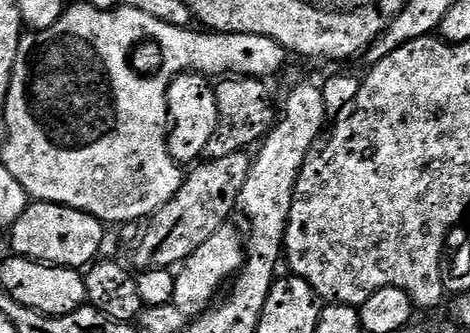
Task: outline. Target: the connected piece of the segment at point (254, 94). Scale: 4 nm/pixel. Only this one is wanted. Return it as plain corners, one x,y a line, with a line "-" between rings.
224,77
215,84
220,123
216,126
216,136
210,145
206,145
205,160
216,160
236,151
244,151
250,148
251,143
259,144
271,131
274,111
272,115
272,95
268,92
268,85
263,79
247,77

